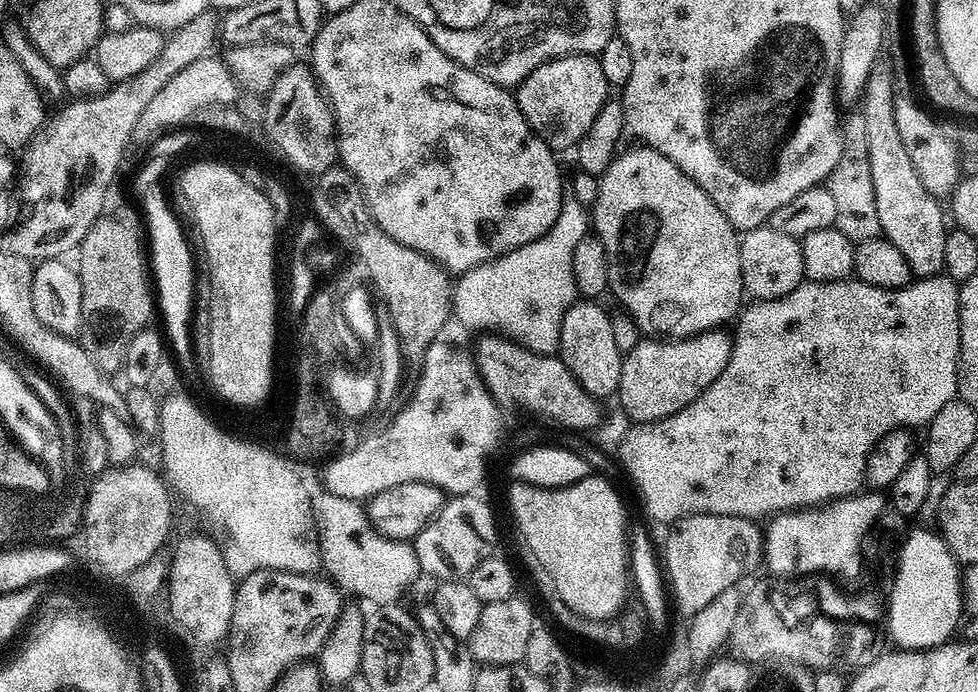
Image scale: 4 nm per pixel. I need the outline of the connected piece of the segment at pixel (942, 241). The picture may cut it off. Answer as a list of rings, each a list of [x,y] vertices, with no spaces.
[[[902,134],[896,138],[882,136],[882,138],[868,138],[868,160],[872,163],[872,177],[874,178],[874,194],[878,206],[878,222],[883,239],[889,240],[902,252],[902,258],[912,268],[912,275],[916,278],[936,278],[945,271],[946,238],[950,231],[949,225],[944,225],[946,212],[940,209],[941,201],[922,186],[922,180],[916,170],[914,162],[910,162],[910,154],[902,142]]]

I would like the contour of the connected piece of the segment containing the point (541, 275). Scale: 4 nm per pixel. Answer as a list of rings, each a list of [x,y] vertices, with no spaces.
[[[574,198],[565,199],[558,222],[541,240],[459,277],[454,288],[455,315],[476,328],[497,328],[497,333],[537,356],[556,356],[562,322],[578,300],[574,250],[589,235],[589,209]]]

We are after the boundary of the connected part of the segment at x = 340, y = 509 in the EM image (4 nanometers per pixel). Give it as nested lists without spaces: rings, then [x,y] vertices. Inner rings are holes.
[[[327,494],[318,495],[312,502],[312,514],[316,518],[316,532],[320,535],[320,559],[325,573],[345,593],[357,592],[368,600],[373,600],[376,606],[384,606],[395,596],[403,594],[404,590],[411,586],[416,579],[421,579],[422,573],[420,563],[416,557],[416,549],[411,543],[399,540],[387,540],[384,536],[377,534],[372,527],[368,514],[363,503],[330,496]]]

